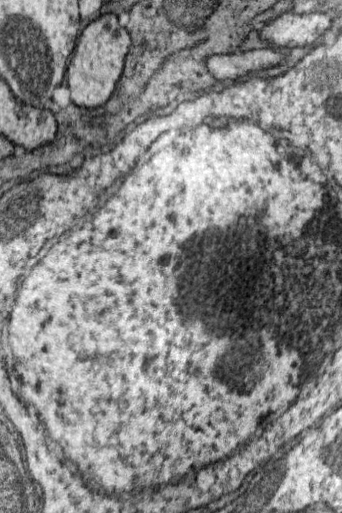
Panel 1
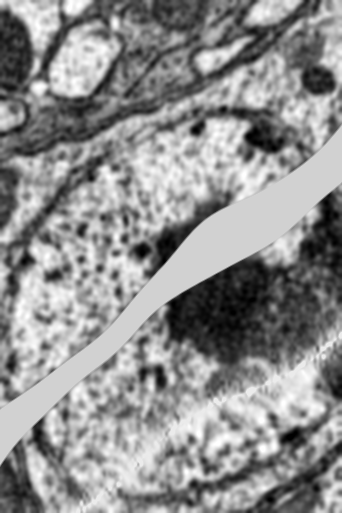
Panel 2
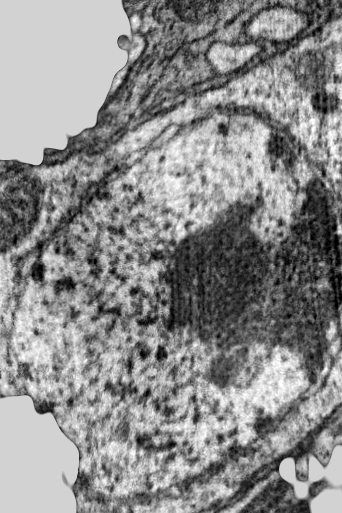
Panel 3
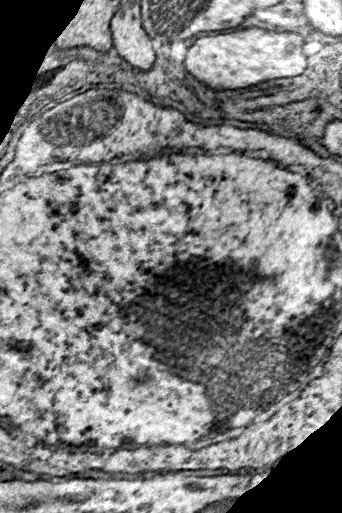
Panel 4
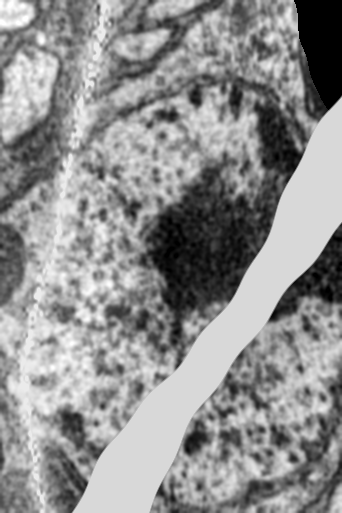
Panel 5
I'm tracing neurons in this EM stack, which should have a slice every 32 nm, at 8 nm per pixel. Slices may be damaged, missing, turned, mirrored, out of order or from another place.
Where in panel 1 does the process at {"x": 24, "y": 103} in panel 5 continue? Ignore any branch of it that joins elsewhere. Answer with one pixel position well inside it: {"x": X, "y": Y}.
{"x": 101, "y": 52}

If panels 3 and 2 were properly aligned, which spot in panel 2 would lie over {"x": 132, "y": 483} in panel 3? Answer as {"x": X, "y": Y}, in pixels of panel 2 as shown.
{"x": 155, "y": 482}

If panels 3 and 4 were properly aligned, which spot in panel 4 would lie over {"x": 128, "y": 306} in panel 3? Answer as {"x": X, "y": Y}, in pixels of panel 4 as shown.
{"x": 97, "y": 268}

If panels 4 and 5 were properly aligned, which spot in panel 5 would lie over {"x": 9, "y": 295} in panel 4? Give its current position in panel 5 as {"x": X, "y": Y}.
{"x": 107, "y": 391}

